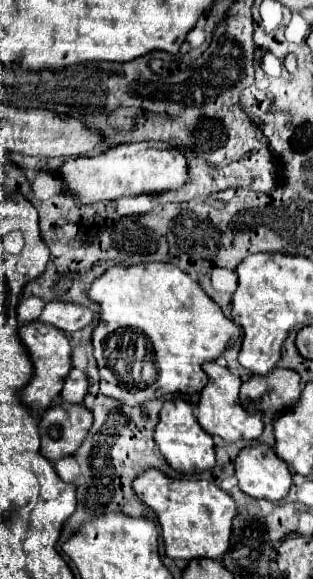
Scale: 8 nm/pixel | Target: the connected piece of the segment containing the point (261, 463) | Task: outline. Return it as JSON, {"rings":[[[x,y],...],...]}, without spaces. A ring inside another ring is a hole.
{"rings":[[[252,444],[242,448],[236,458],[238,488],[252,498],[280,502],[288,496],[292,474],[276,452],[266,444]]]}

